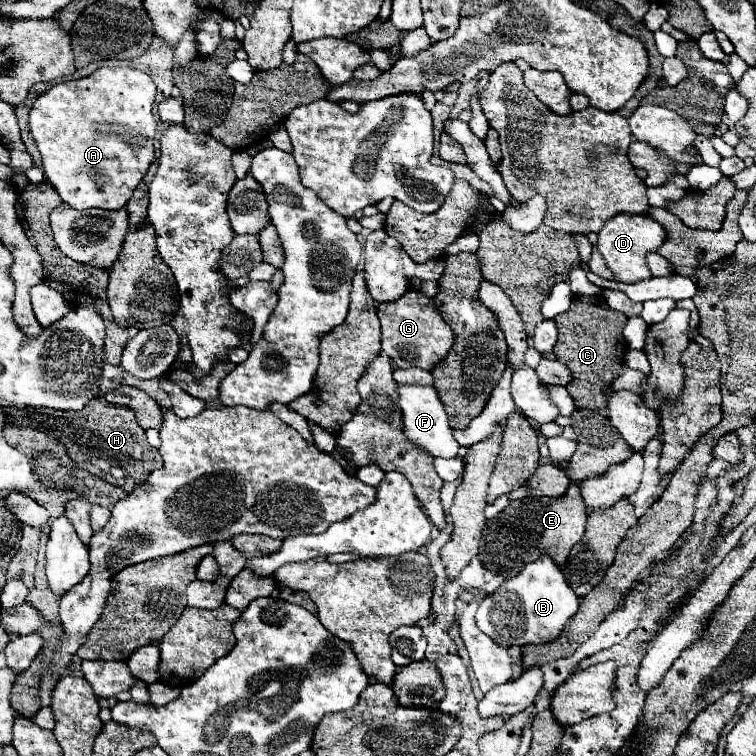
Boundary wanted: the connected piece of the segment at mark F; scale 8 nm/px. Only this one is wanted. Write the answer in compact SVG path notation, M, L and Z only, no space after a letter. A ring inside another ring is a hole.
M398 384L398 406L402 410L402 424L406 438L418 446L418 450L430 454L430 456L442 456L442 458L454 458L458 454L460 444L452 436L452 428L448 424L444 406L432 386L410 386L410 384Z

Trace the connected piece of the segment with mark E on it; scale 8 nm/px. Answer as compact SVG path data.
M572 482L568 492L560 498L524 498L512 500L508 508L504 508L496 518L488 520L480 538L480 554L482 564L506 578L514 578L522 570L522 566L538 560L542 554L550 556L556 564L562 564L572 546L580 542L586 526L586 506L580 496L580 488Z

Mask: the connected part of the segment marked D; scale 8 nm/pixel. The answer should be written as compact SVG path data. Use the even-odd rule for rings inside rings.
M616 214L604 224L598 232L598 252L606 260L608 268L614 272L620 282L638 282L652 278L650 268L646 264L648 252L658 252L662 242L666 240L666 230L648 214Z

